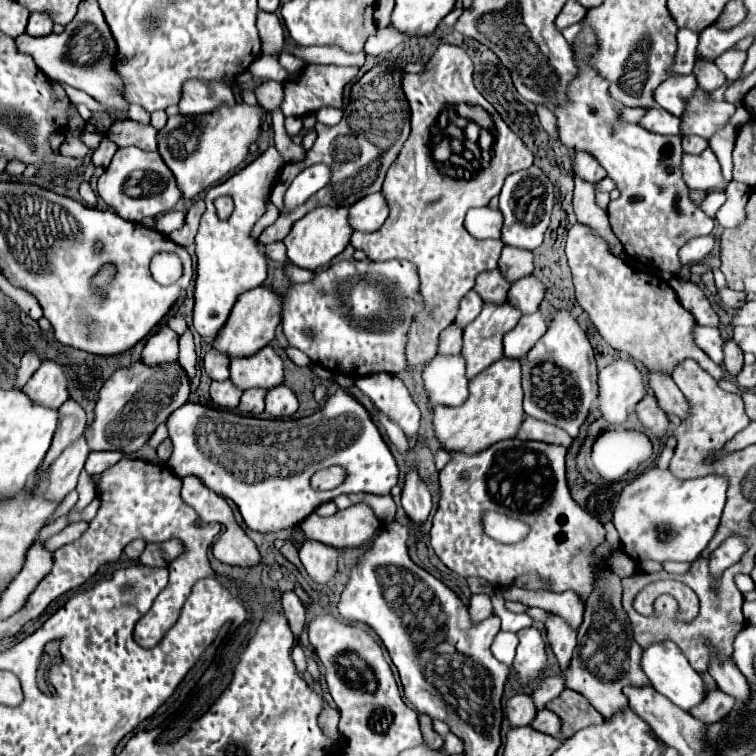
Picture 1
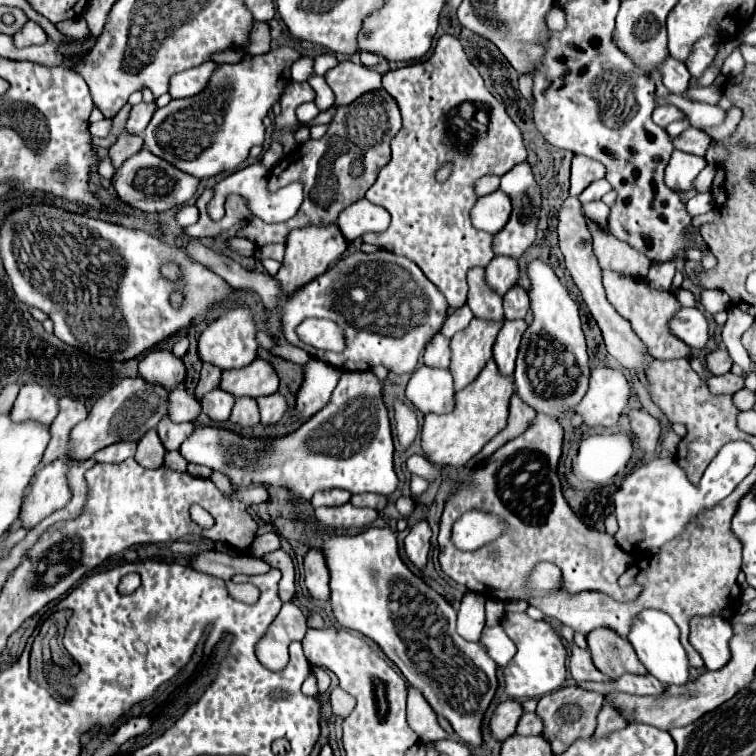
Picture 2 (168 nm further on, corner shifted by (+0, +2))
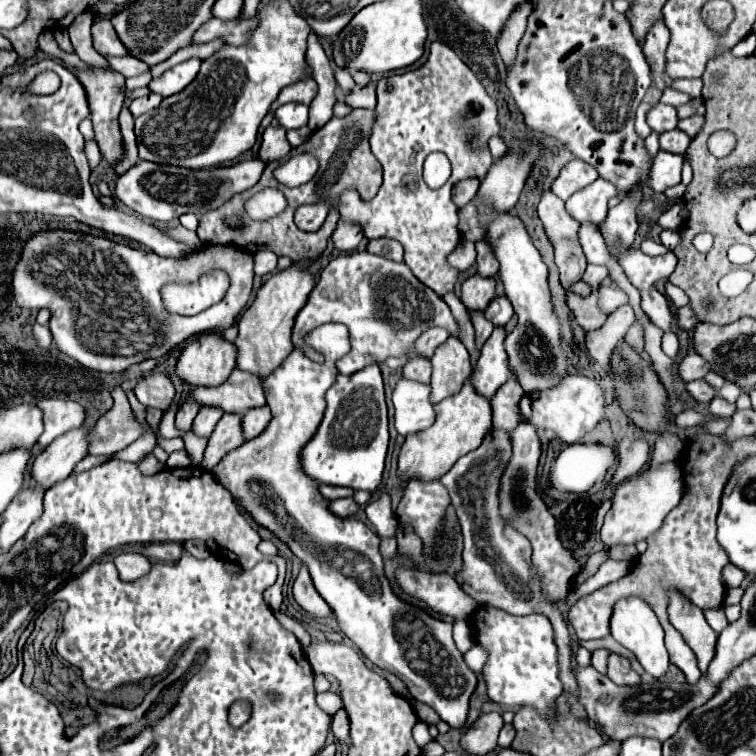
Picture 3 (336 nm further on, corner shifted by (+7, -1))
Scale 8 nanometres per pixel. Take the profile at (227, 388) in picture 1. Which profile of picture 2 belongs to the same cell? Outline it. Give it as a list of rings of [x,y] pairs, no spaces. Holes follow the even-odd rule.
[[[213,389],[211,393],[207,393],[201,401],[201,411],[205,415],[209,415],[213,421],[227,421],[233,409],[233,395],[221,391],[221,389]]]

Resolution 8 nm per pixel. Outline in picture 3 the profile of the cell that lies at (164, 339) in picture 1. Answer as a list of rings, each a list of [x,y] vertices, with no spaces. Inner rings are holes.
[[[148,374],[136,384],[134,394],[144,406],[166,410],[174,400],[174,382],[168,374]]]

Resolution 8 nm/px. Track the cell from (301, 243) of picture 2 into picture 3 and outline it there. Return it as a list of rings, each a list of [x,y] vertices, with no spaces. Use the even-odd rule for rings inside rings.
[[[292,264],[280,272],[276,272],[266,284],[258,290],[254,304],[242,314],[240,324],[238,324],[238,338],[236,338],[236,348],[238,348],[238,364],[236,368],[258,374],[260,378],[272,374],[286,358],[292,354],[294,346],[290,342],[292,334],[292,322],[300,308],[304,306],[308,294],[314,288],[314,274],[300,264]]]

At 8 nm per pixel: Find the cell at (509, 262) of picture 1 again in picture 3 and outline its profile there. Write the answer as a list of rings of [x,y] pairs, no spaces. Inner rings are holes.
[[[474,274],[462,284],[462,302],[466,304],[468,310],[486,310],[494,296],[496,296],[494,278]]]

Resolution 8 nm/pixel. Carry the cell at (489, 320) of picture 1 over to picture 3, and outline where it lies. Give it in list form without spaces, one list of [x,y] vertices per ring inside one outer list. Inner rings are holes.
[[[450,336],[434,352],[432,368],[432,402],[438,404],[440,400],[454,396],[462,388],[464,380],[472,374],[470,354],[456,336]]]

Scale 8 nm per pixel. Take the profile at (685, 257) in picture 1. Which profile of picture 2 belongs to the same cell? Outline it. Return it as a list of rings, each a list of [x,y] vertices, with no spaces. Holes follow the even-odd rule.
[[[667,261],[667,263],[653,265],[643,281],[655,291],[671,291],[673,275],[675,275],[675,263]]]

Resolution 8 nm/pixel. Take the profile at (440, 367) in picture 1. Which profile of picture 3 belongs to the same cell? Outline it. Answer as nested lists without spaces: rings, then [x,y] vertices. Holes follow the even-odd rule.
[[[408,378],[398,380],[392,394],[398,434],[406,436],[412,432],[426,430],[434,424],[436,410],[434,410],[434,404],[430,402],[430,390],[432,390],[430,384],[414,382]]]

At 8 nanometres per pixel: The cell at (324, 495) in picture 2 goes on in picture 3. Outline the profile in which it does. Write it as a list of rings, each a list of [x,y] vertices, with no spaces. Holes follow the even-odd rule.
[[[320,486],[320,494],[326,498],[326,500],[336,500],[336,498],[346,498],[346,496],[352,496],[354,490],[348,490],[348,488],[338,488],[338,486]]]

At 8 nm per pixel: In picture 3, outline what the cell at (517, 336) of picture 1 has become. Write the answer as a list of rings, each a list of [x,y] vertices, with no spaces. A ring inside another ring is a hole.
[[[494,328],[492,336],[484,342],[480,360],[472,372],[472,384],[476,386],[478,394],[492,398],[496,390],[512,376],[508,368],[508,354],[504,350],[504,328]]]

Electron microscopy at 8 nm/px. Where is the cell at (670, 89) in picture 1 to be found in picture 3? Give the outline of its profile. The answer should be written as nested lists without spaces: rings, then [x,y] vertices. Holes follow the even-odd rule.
[[[656,22],[656,26],[652,26],[652,30],[648,32],[648,38],[642,46],[646,62],[652,70],[652,78],[658,90],[664,90],[672,84],[672,80],[666,74],[666,46],[668,46],[668,28],[664,26],[664,22]]]

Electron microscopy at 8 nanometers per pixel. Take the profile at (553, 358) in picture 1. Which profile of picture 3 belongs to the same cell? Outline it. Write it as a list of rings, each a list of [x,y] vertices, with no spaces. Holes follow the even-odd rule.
[[[480,208],[480,210],[482,210],[482,218],[490,222],[488,224],[488,232],[486,232],[486,240],[494,248],[494,254],[496,254],[496,258],[500,262],[500,278],[504,282],[506,296],[510,298],[510,302],[512,302],[512,306],[514,306],[514,310],[518,314],[516,328],[506,336],[506,352],[508,352],[512,374],[514,374],[514,378],[518,380],[518,384],[522,386],[522,390],[526,394],[548,390],[548,388],[560,384],[564,376],[568,376],[568,356],[566,356],[564,346],[562,346],[560,318],[556,314],[556,308],[554,308],[554,302],[552,302],[552,294],[550,294],[550,286],[548,286],[548,268],[542,262],[542,256],[534,248],[528,232],[524,230],[524,226],[522,226],[518,216],[514,216],[514,214],[492,214],[488,208]]]

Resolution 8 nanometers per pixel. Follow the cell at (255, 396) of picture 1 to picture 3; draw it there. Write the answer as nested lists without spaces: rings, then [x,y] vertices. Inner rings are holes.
[[[224,414],[212,436],[208,438],[208,446],[204,452],[204,460],[202,460],[202,468],[204,470],[212,470],[230,450],[236,450],[238,446],[244,444],[244,432],[242,432],[242,416],[240,414]]]

